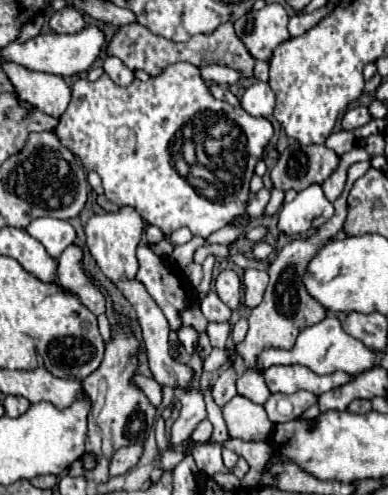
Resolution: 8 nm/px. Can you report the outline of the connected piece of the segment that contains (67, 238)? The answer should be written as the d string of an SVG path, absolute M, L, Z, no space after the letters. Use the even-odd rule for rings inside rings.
M35 218L25 230L45 246L51 258L59 258L59 254L75 240L73 226L59 218Z

